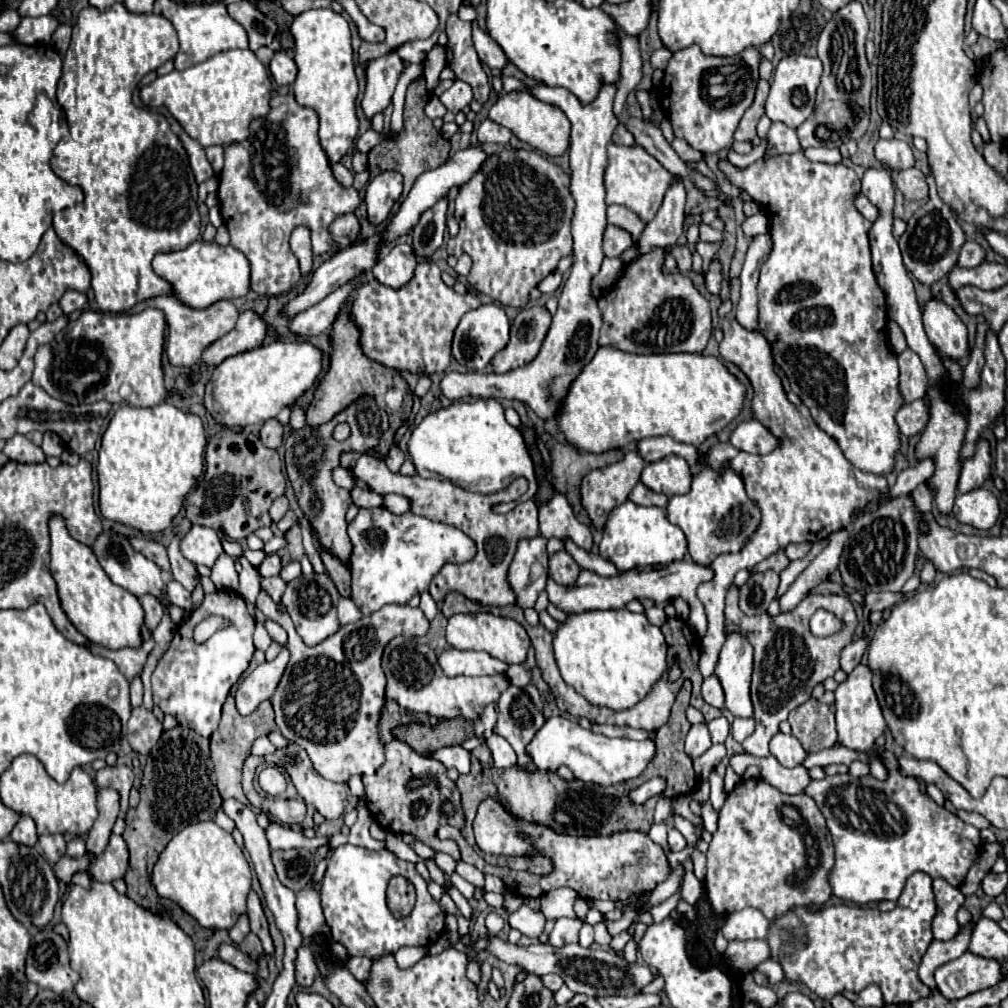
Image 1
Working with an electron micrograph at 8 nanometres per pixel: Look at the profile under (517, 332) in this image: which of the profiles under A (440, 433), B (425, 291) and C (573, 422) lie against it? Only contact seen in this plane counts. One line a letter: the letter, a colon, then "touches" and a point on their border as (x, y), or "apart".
A: apart
B: apart
C: apart

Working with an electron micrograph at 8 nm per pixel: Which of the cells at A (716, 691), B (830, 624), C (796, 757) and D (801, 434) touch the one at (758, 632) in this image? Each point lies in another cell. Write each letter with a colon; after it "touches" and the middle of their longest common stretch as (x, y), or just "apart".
A: apart
B: touches (828, 611)
C: touches (770, 742)
D: touches (724, 607)

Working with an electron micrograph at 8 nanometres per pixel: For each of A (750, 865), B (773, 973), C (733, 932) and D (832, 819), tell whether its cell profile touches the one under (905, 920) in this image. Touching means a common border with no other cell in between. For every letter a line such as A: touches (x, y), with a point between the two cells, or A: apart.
A: touches (800, 906)
B: touches (779, 964)
C: touches (768, 930)
D: touches (908, 878)

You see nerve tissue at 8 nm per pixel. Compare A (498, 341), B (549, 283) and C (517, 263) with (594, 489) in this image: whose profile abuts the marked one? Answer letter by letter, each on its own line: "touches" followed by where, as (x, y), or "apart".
A: apart
B: apart
C: apart

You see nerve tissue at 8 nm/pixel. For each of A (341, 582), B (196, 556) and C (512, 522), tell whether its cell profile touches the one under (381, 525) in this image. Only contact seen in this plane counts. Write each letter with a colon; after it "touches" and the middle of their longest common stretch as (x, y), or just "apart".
A: touches (350, 581)
B: apart
C: touches (454, 527)

